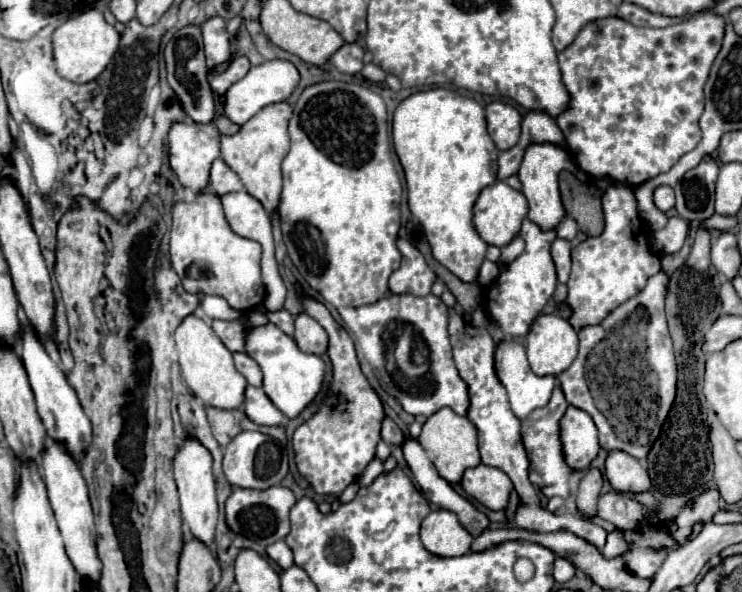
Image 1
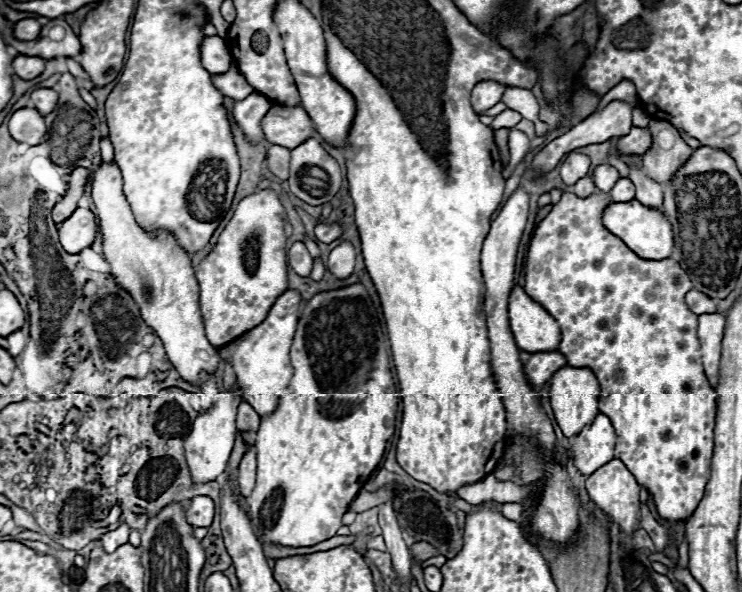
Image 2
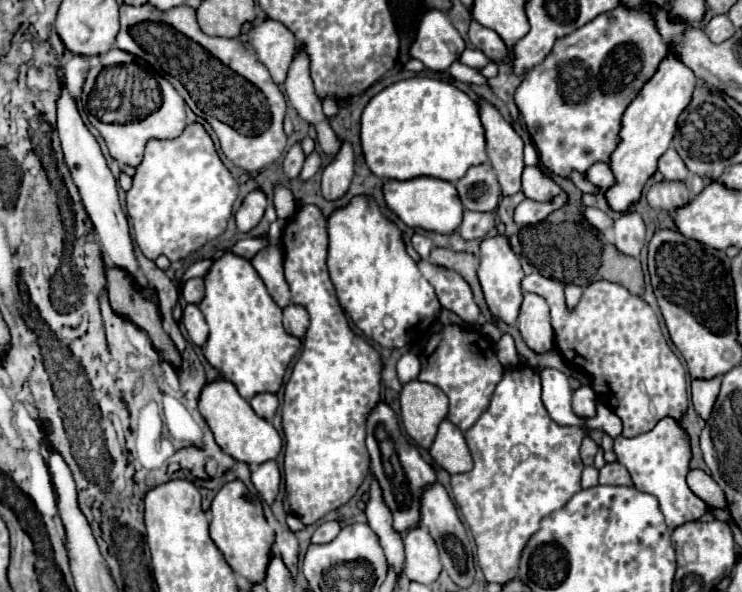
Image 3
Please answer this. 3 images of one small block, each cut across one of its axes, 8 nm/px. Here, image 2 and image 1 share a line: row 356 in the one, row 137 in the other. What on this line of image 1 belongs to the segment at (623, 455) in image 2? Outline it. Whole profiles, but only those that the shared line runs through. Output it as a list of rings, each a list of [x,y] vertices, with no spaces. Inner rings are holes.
[[[706,10],[706,12],[700,12],[696,16],[690,16],[678,24],[672,24],[672,26],[666,26],[666,28],[640,28],[640,26],[634,26],[634,24],[628,24],[626,20],[622,18],[602,18],[602,20],[596,20],[596,22],[590,22],[586,24],[580,34],[576,36],[576,40],[564,50],[558,54],[558,62],[560,62],[560,70],[562,70],[562,78],[564,78],[564,86],[570,94],[570,106],[566,112],[562,112],[558,118],[556,118],[556,124],[560,126],[560,130],[564,132],[566,136],[566,146],[568,146],[568,152],[570,156],[574,158],[574,162],[590,176],[594,178],[602,178],[602,176],[608,176],[612,178],[614,182],[618,184],[632,184],[632,188],[636,188],[638,184],[644,184],[648,182],[650,178],[662,174],[662,172],[668,172],[680,156],[684,156],[686,152],[694,150],[696,144],[700,142],[700,126],[698,126],[698,120],[700,120],[700,114],[704,110],[704,84],[708,80],[708,72],[710,72],[710,66],[712,66],[712,60],[716,58],[716,54],[720,52],[720,44],[722,44],[722,38],[724,38],[724,28],[726,28],[726,18],[720,16],[720,14],[714,14],[712,10]]]

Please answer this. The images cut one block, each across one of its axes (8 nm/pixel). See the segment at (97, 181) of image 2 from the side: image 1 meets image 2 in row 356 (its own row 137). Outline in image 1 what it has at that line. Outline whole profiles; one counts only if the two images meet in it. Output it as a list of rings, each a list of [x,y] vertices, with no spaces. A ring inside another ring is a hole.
[[[178,122],[170,128],[168,134],[170,144],[170,168],[176,172],[182,186],[190,188],[194,194],[200,194],[210,180],[210,166],[220,156],[220,132],[214,128],[214,124],[184,124]]]

